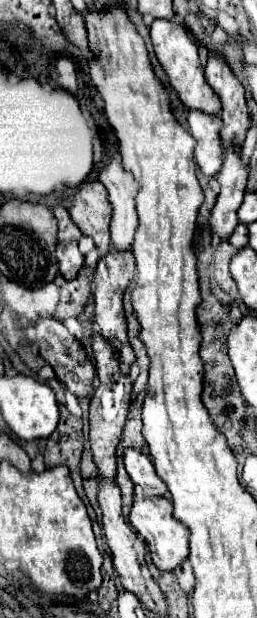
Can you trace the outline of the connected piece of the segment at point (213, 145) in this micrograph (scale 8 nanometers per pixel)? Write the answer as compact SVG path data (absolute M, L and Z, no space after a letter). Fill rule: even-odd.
M191 109L187 115L187 123L189 123L189 133L197 141L195 161L199 169L203 171L203 175L213 177L215 173L219 173L223 165L223 151L221 151L221 141L219 141L221 119L217 115Z

